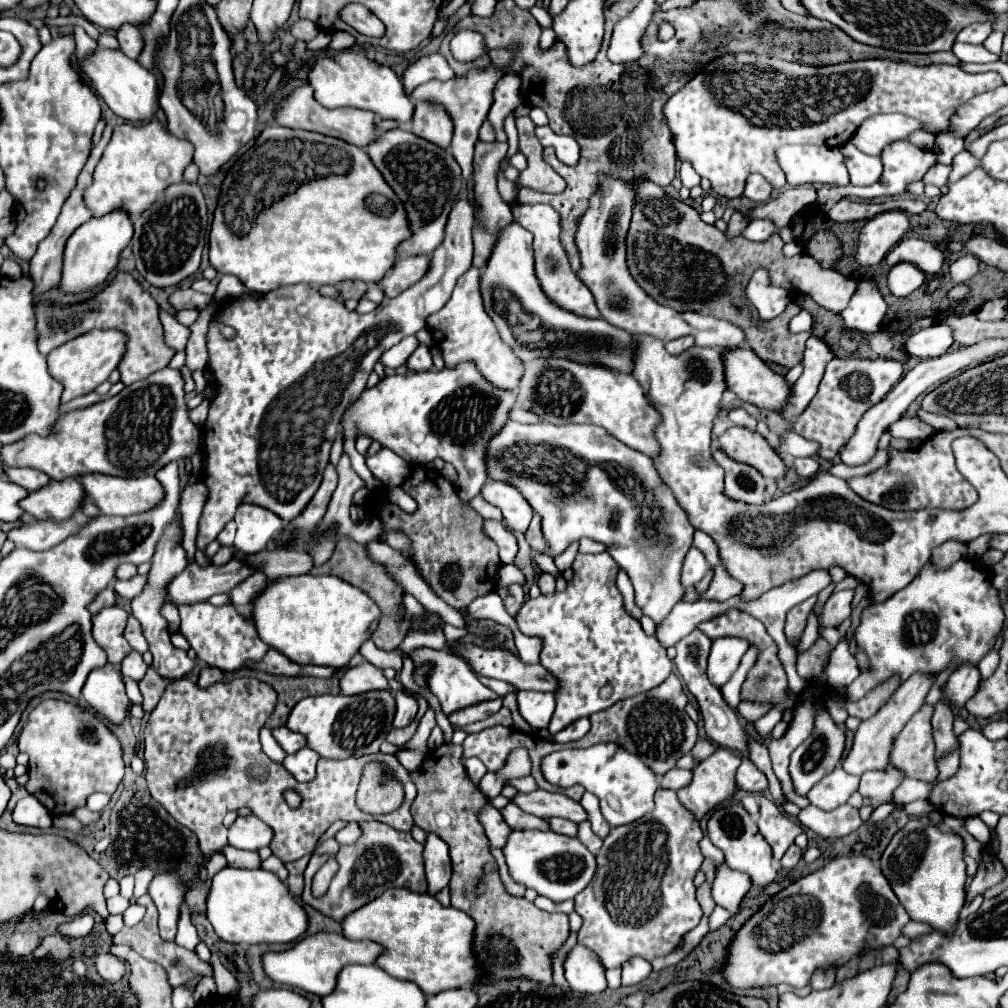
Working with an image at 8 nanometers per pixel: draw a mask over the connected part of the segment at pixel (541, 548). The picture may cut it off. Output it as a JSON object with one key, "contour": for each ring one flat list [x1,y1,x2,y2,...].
{"contour":[[535,514,533,520,531,520,531,524,529,524,529,528,527,528,527,532,525,532,525,540,527,540,527,544,529,544,535,552,547,552,545,540,543,540,543,536,541,536,541,524,539,524,539,522,541,522,539,516]]}

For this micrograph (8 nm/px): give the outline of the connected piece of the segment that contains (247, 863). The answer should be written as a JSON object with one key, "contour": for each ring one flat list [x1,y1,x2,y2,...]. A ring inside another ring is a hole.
{"contour":[[225,846,223,854,225,854,229,866,237,866,237,868,259,868,261,866,261,858,257,852,245,852,245,850,237,850,233,846]]}

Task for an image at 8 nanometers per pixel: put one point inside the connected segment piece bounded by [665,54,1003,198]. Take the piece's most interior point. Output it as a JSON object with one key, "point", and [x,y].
{"point":[728,120]}

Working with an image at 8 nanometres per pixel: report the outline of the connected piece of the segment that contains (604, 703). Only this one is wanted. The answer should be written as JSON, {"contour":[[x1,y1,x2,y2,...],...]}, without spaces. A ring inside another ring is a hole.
{"contour":[[607,552,579,554,567,588,527,600,517,616,523,634,543,640,541,664,561,680,561,690,555,692,555,716,549,724,551,734,637,692,655,688,673,672,667,650,657,638,647,636,641,624,623,610,623,598,615,584,619,570]]}

